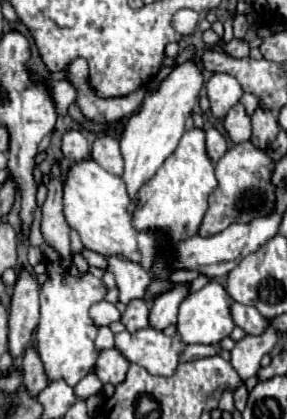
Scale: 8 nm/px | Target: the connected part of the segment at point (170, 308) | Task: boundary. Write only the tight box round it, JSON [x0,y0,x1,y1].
[149,283,187,331]

